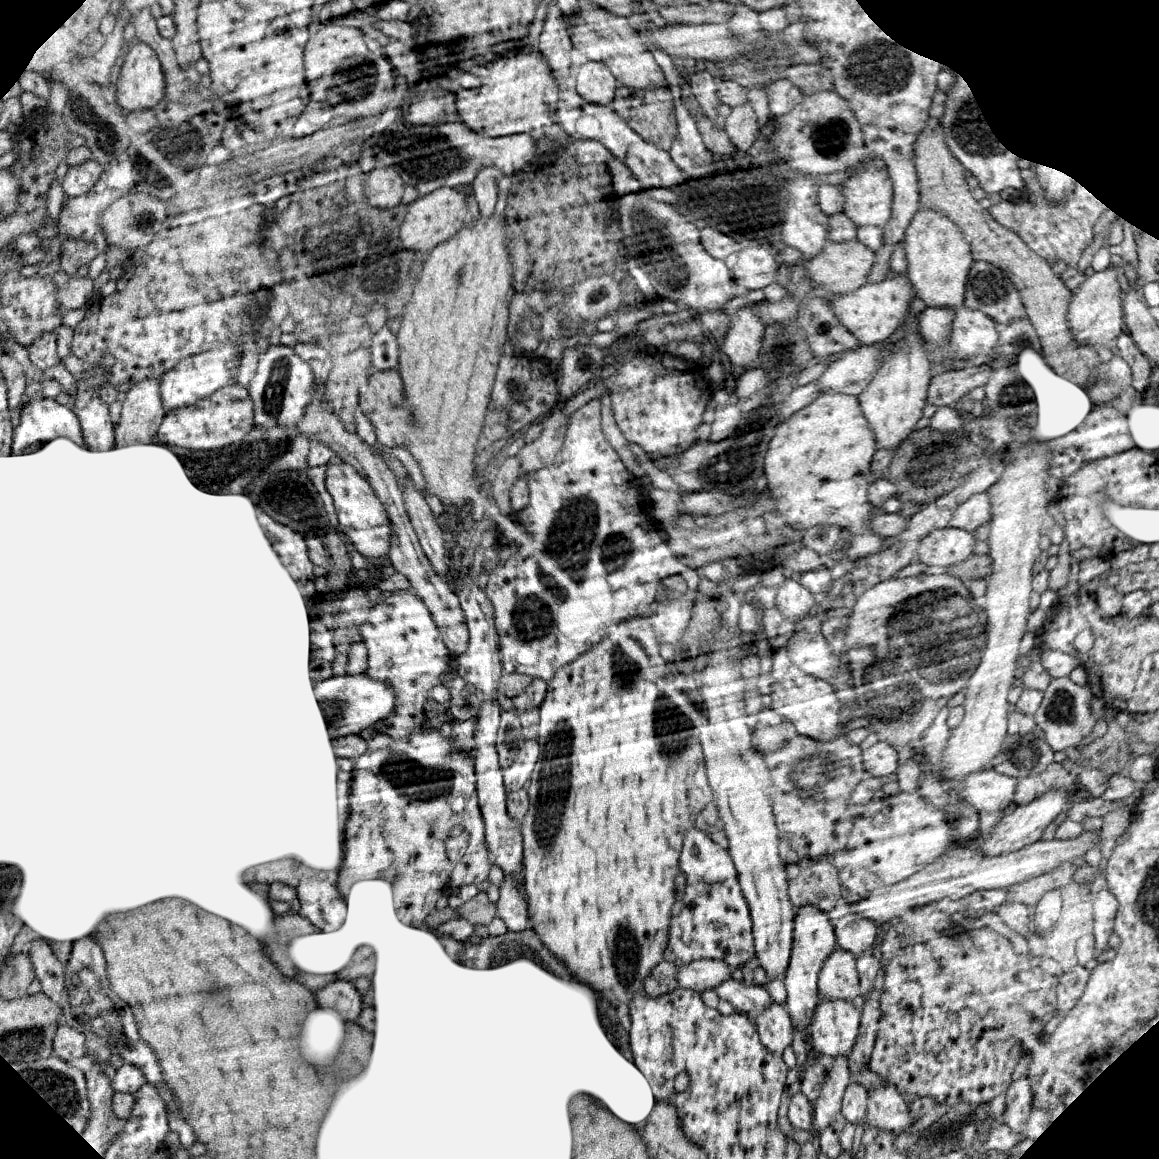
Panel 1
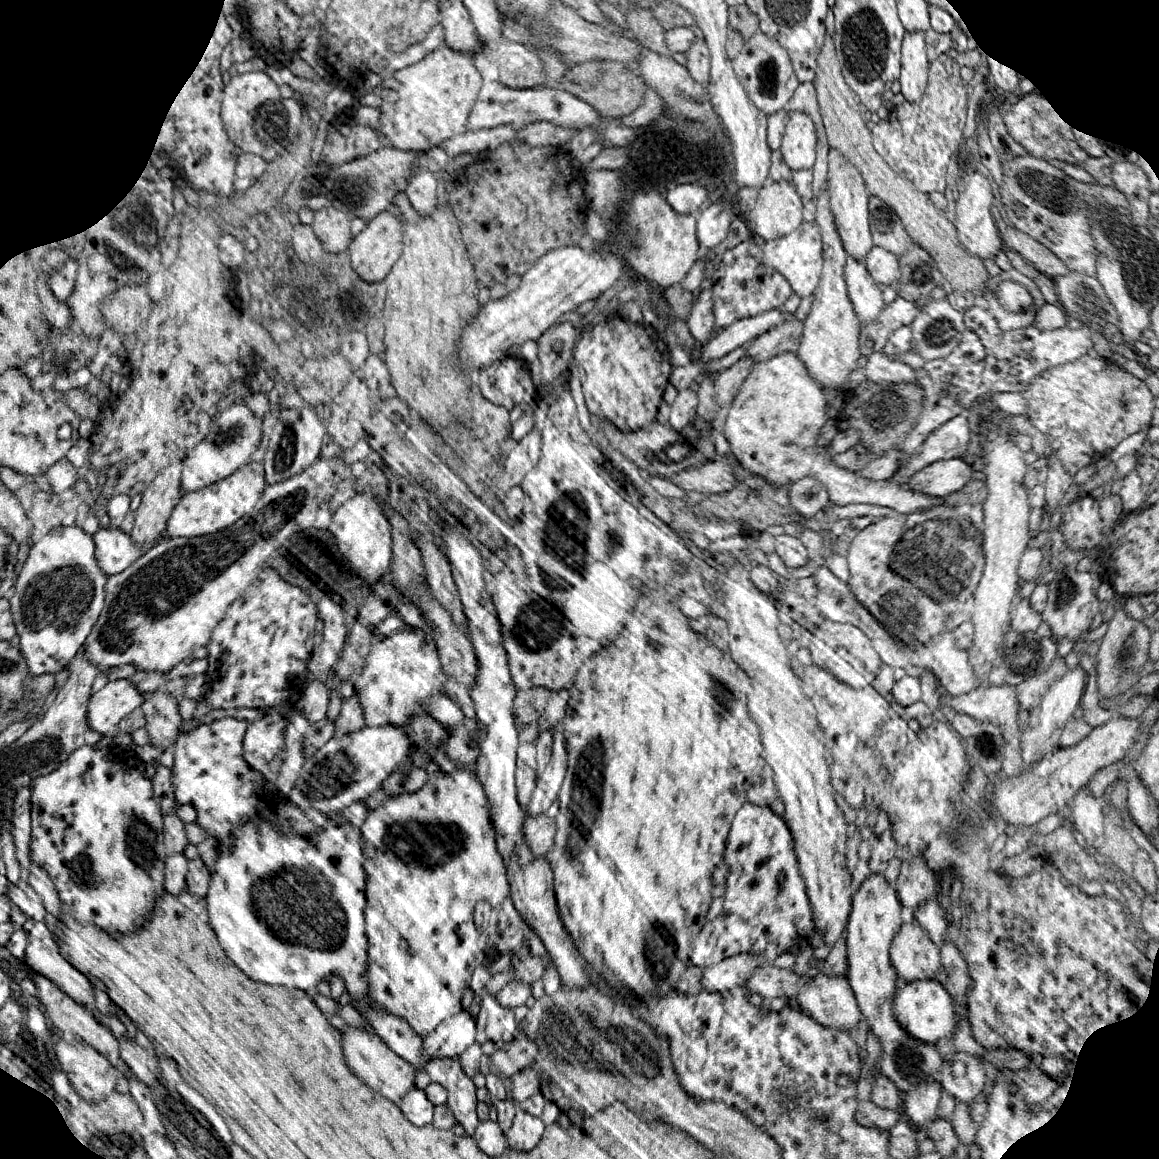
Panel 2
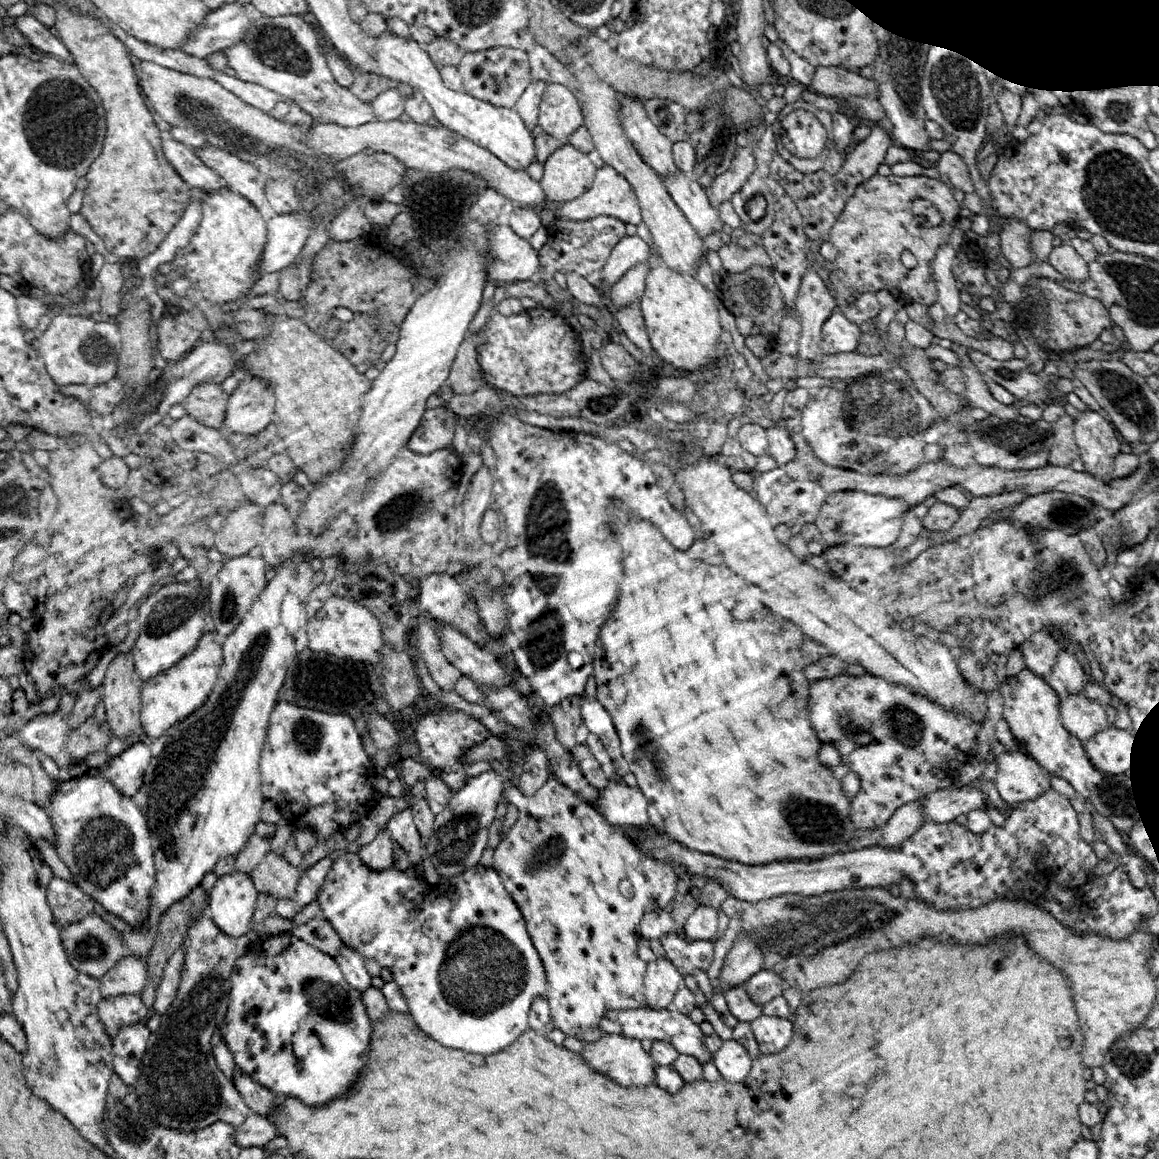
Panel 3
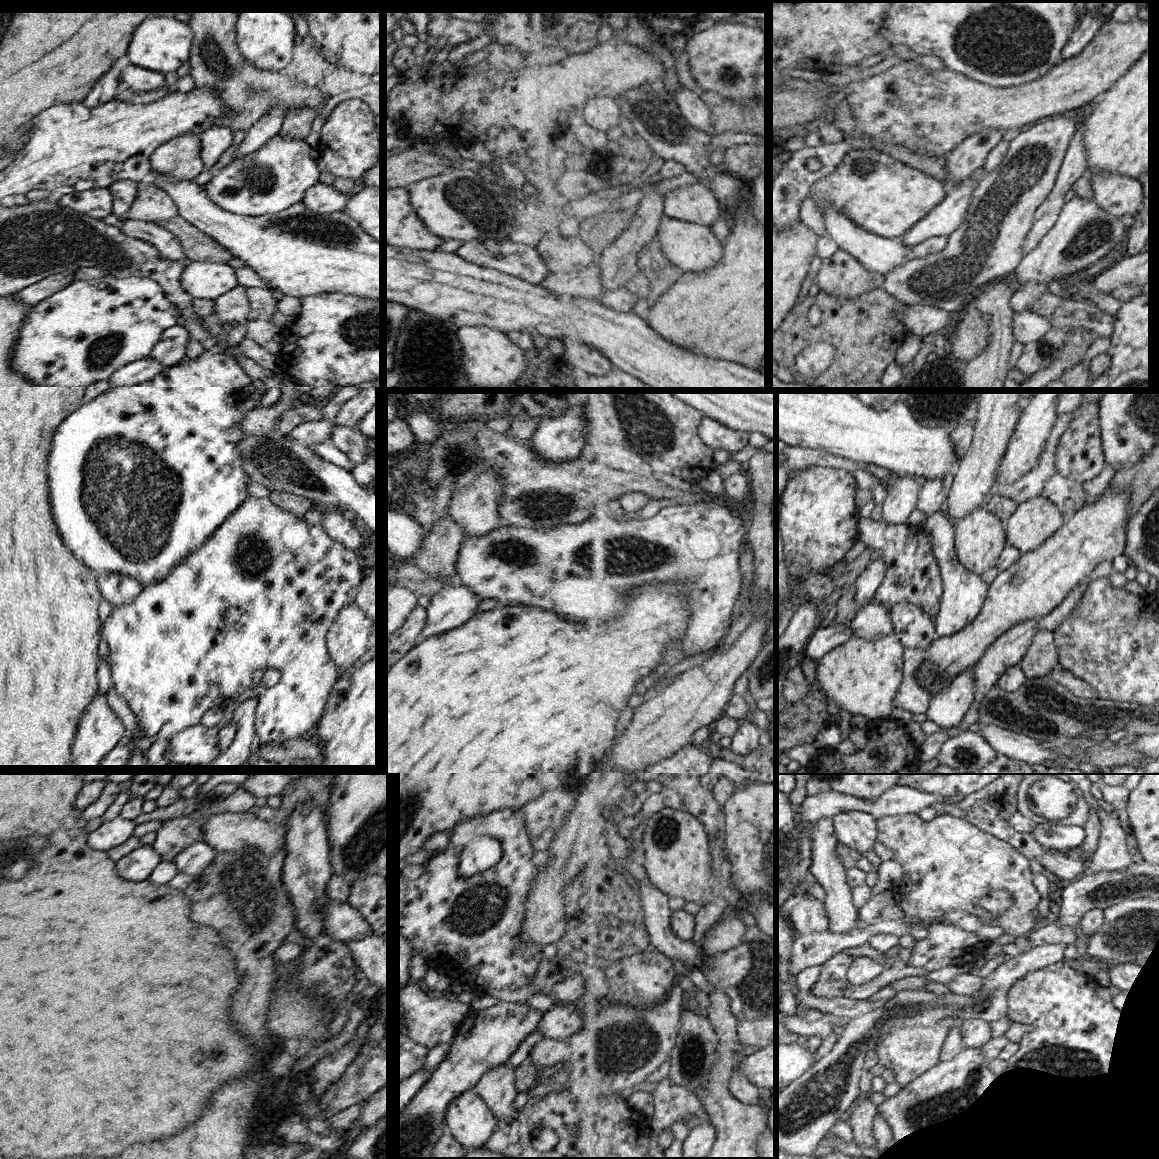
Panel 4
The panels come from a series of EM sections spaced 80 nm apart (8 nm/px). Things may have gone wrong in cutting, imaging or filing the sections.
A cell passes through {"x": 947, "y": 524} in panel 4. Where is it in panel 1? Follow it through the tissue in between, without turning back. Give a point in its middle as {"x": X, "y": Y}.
{"x": 872, "y": 311}

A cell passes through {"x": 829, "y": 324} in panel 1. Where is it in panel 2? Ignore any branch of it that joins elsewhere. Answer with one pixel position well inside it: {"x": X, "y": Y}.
{"x": 742, "y": 284}

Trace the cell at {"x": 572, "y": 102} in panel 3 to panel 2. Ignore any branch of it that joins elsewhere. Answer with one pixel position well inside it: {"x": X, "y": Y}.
{"x": 799, "y": 145}

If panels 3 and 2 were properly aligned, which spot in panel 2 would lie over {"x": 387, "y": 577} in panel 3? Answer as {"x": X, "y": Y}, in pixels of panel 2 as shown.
{"x": 417, "y": 497}

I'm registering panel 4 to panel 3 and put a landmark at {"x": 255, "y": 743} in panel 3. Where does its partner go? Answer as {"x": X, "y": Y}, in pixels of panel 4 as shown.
{"x": 354, "y": 291}

